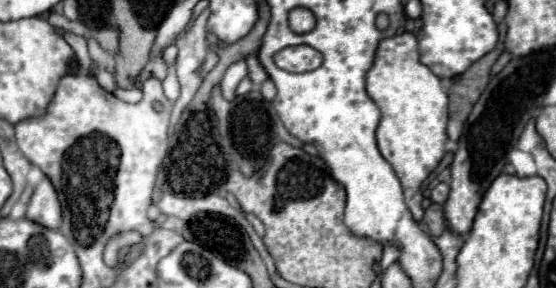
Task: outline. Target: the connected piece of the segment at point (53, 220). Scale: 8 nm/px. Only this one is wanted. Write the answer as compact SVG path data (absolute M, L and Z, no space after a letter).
M44 177L42 183L36 187L30 203L26 217L46 229L58 229L62 221L62 209L58 203L58 195L52 187L52 183Z

